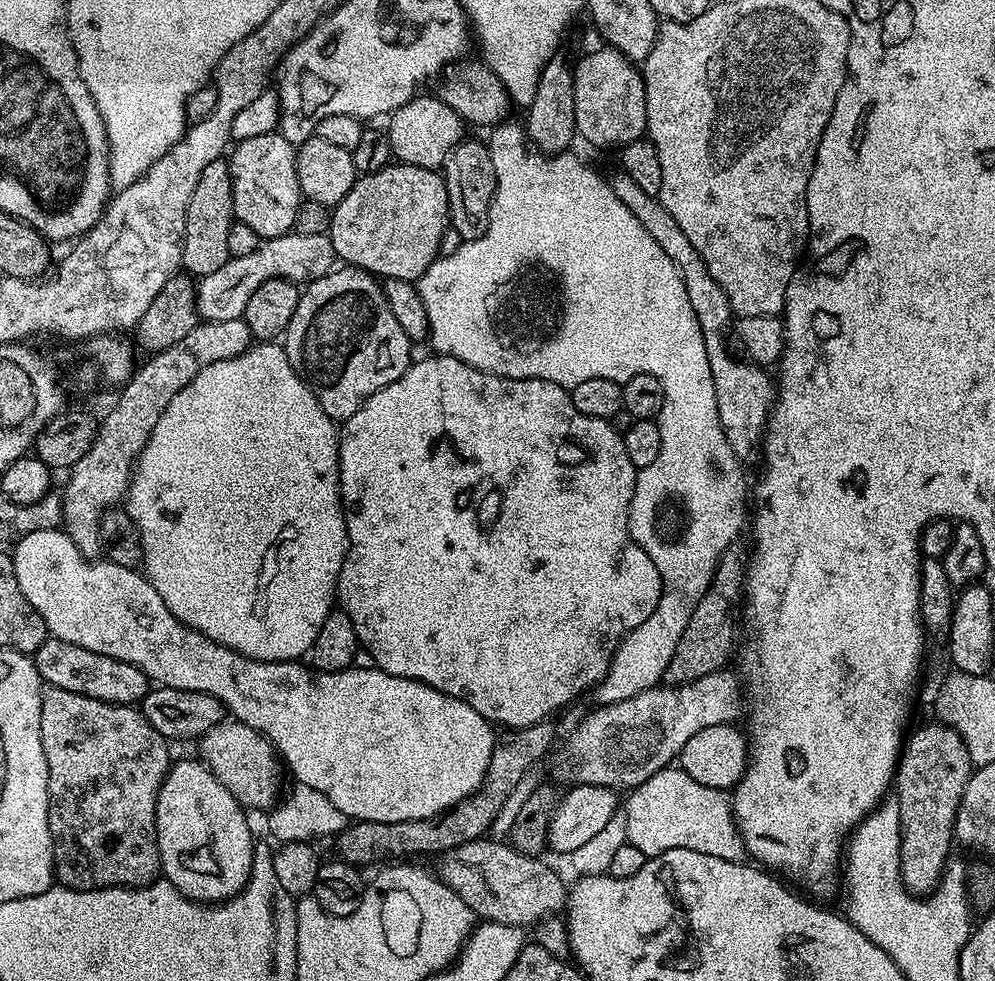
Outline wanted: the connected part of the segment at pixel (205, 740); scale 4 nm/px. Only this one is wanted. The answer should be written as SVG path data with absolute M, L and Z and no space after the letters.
M229 719L225 723L215 724L209 732L199 737L199 744L199 759L212 771L214 778L218 778L218 782L222 782L222 786L226 786L226 790L230 790L230 794L234 794L236 801L245 809L264 808L263 810L268 810L281 799L280 768L282 772L282 764L278 759L278 753L273 748L272 743L258 730L241 724L238 720Z

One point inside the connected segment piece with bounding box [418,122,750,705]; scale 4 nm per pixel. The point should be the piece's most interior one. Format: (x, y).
(566, 285)

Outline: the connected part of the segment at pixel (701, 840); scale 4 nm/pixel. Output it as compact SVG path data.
M669 766L658 770L646 782L627 793L628 808L623 809L628 831L627 843L633 844L647 858L659 856L666 850L698 850L698 854L714 854L714 858L743 861L744 840L736 828L736 820L732 816L732 802L727 791L710 786L702 786L702 782L694 782L690 774L686 774L679 766Z

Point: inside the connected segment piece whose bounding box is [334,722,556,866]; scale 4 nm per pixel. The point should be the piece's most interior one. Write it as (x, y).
(365, 842)

